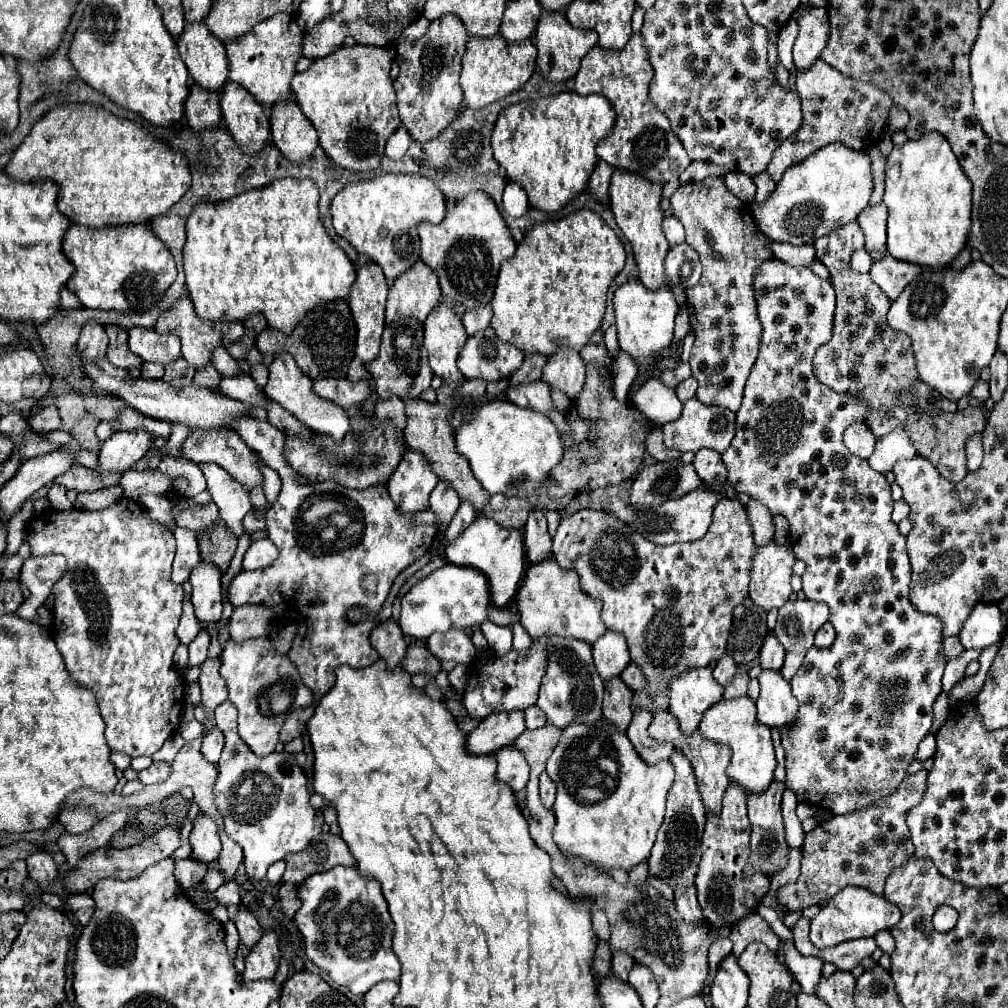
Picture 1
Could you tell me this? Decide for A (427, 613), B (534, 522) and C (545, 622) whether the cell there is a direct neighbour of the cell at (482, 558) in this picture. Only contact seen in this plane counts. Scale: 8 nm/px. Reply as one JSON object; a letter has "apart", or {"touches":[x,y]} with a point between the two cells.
{"A":{"touches":[480,573]},"B":{"touches":[523,546]},"C":{"touches":[520,582]}}

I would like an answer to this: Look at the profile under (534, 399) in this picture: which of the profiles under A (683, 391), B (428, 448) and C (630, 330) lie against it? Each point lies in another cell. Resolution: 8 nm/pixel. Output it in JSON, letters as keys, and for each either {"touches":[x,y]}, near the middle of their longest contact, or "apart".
{"A":"apart","B":"apart","C":"apart"}

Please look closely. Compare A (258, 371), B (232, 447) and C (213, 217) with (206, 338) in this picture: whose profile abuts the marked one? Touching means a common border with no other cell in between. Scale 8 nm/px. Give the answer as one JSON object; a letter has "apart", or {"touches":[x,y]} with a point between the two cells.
{"A":"apart","B":"apart","C":{"touches":[208,320]}}

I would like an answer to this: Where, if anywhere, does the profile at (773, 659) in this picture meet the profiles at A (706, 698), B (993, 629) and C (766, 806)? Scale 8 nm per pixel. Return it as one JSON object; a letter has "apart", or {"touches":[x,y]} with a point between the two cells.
{"A":"apart","B":"apart","C":"apart"}

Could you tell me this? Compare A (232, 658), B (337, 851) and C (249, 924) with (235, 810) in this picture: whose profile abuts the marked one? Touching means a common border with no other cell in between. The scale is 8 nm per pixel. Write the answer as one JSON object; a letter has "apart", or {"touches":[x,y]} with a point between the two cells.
{"A":{"touches":[241,737]},"B":{"touches":[304,848]},"C":"apart"}

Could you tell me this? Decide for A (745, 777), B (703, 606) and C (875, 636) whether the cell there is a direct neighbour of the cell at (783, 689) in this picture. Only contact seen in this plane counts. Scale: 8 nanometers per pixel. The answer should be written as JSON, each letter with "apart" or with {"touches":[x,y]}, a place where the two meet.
{"A":{"touches":[757,719]},"B":"apart","C":{"touches":[797,706]}}

